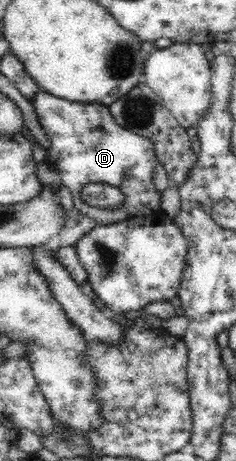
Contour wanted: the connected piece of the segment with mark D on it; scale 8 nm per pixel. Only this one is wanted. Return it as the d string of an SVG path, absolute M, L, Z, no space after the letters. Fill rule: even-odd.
M41 90L31 98L31 102L38 114L39 124L49 140L48 161L59 173L62 184L71 191L74 206L82 215L94 218L97 225L104 225L113 224L131 215L150 216L161 209L162 194L153 184L153 169L157 162L157 155L153 141L149 137L141 136L117 124L105 104L82 104L81 101L70 101ZM90 183L107 184L121 190L125 195L123 205L116 210L88 205L81 199L81 190Z

